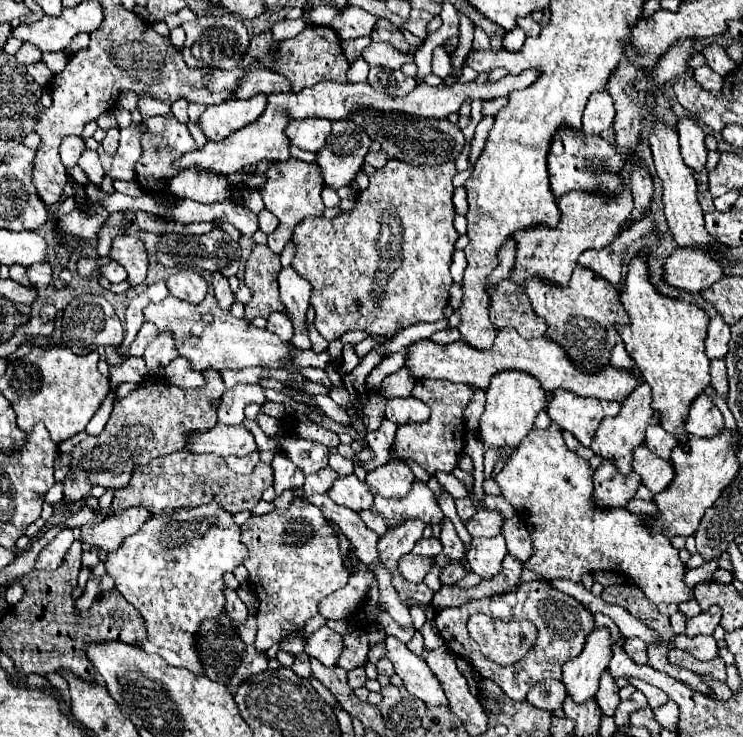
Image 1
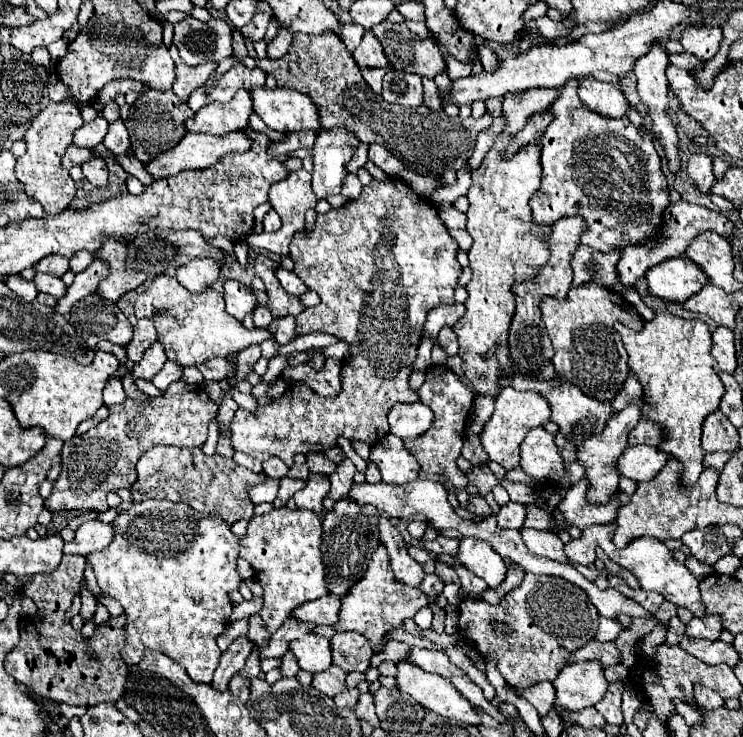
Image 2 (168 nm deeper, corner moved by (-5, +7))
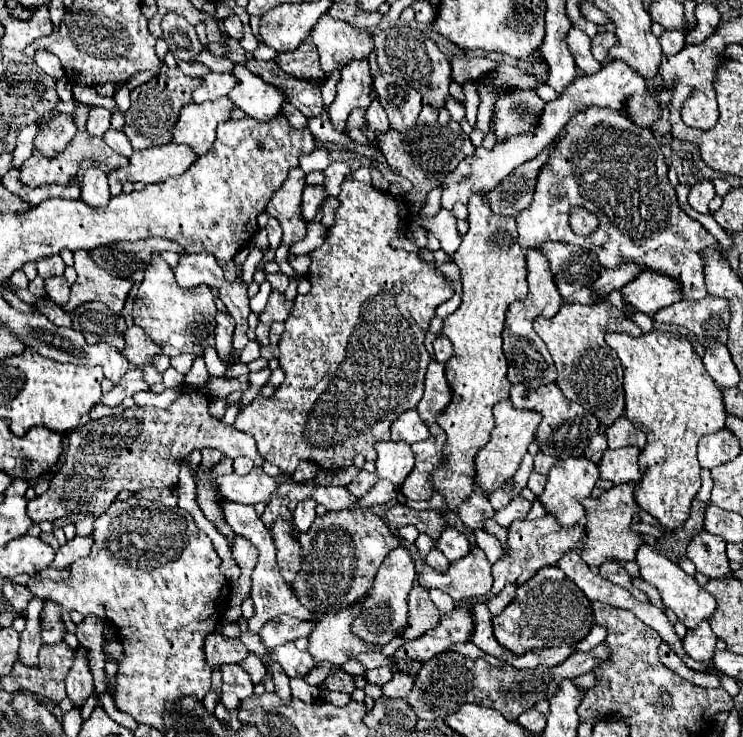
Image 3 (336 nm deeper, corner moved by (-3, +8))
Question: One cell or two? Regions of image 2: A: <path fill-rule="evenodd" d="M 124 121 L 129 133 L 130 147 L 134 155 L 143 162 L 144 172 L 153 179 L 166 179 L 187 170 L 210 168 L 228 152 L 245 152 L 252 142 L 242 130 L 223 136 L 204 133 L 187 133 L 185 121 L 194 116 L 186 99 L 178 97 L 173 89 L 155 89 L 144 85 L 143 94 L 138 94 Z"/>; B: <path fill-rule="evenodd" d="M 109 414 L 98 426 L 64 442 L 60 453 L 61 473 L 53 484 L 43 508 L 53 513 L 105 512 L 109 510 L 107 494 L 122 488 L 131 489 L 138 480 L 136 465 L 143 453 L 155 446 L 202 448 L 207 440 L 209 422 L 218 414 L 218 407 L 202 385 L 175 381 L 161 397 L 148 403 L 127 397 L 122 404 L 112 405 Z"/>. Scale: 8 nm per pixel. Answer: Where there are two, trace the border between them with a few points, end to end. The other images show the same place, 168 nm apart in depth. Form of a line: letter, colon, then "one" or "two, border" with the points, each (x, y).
A: two, border (186, 132), (172, 147), (162, 150), (143, 164)
B: one

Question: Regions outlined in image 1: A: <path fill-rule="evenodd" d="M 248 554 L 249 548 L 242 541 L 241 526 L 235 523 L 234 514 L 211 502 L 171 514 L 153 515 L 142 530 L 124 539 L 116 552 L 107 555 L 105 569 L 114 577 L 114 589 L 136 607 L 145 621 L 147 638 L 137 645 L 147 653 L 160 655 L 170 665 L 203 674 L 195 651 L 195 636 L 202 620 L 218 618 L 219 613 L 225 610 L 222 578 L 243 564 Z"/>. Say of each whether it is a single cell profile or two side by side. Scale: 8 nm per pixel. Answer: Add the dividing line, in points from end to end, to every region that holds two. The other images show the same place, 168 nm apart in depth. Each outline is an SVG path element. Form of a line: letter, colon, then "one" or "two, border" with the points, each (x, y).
A: one

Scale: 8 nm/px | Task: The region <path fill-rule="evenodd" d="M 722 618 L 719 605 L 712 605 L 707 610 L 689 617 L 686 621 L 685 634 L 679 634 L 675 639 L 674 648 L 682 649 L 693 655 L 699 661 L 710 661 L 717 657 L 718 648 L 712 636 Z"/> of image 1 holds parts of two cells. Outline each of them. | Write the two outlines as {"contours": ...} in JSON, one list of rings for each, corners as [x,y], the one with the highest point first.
{"contours":[[[[712,605],[707,610],[701,610],[701,613],[689,617],[686,621],[685,634],[688,637],[697,637],[698,635],[712,635],[722,618],[722,609],[719,605]]],[[[679,634],[676,636],[674,648],[687,651],[699,661],[710,661],[717,657],[719,647],[712,635],[688,637],[686,634]]]]}

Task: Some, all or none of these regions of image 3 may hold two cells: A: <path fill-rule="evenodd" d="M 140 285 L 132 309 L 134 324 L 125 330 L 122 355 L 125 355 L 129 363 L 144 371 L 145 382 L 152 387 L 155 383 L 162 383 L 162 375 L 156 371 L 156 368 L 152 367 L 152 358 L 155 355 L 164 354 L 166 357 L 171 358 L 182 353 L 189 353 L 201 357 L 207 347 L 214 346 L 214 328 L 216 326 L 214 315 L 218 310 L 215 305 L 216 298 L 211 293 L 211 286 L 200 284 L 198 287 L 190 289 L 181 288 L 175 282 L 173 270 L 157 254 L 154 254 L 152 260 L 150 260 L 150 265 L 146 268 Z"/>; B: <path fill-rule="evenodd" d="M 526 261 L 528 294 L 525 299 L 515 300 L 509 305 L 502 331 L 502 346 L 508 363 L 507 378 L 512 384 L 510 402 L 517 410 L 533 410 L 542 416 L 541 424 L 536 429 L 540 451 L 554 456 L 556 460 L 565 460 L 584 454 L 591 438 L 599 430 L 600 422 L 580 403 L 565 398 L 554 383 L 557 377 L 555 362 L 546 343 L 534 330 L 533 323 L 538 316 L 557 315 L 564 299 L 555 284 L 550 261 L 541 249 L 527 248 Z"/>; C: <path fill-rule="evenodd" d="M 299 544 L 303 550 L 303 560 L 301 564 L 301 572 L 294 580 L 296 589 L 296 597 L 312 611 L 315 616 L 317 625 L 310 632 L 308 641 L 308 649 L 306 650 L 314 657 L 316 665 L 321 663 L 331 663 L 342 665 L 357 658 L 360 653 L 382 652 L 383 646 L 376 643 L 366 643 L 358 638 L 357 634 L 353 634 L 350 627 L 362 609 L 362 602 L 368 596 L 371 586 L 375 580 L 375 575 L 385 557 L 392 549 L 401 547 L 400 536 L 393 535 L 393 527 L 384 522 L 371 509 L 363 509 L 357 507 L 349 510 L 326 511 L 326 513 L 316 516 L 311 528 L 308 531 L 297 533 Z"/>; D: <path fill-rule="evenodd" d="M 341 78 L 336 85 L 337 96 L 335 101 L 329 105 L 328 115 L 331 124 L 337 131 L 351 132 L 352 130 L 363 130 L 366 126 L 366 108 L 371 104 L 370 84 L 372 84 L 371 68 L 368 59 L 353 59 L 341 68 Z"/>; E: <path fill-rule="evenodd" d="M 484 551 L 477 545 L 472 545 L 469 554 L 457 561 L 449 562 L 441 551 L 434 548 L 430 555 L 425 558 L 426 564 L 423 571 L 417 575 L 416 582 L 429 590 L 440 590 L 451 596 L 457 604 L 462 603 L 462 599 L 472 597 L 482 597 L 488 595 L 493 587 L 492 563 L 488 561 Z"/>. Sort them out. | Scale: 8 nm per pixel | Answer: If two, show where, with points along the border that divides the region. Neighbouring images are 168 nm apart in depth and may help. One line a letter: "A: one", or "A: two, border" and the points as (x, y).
A: two, border (133, 324), (138, 325), (160, 348), (162, 353)
B: two, border (553, 383), (549, 382), (537, 386), (526, 386), (521, 383), (512, 385)
C: two, border (363, 598), (337, 613), (327, 613), (315, 619)
D: two, border (365, 108), (356, 107), (348, 115), (343, 127), (344, 131)
E: two, border (450, 562), (447, 569), (443, 571), (425, 564)

